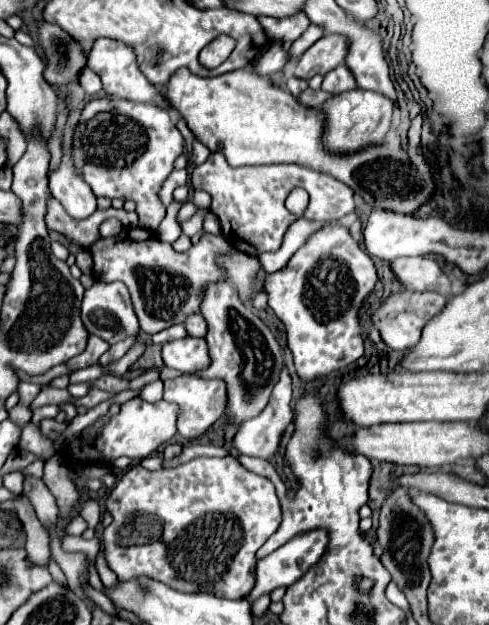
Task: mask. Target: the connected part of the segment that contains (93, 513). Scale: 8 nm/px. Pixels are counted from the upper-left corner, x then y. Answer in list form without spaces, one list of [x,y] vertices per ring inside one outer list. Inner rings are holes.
[[[80,500],[80,516],[94,528],[94,524],[100,522],[100,508],[96,500]]]

